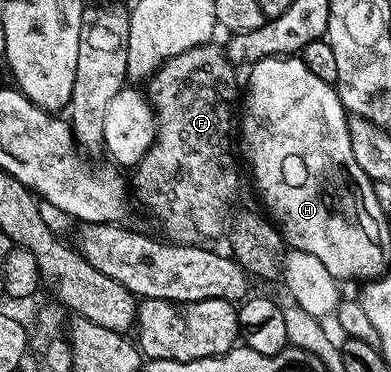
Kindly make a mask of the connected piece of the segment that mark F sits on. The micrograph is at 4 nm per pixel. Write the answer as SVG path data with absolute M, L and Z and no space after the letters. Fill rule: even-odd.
M213 42L199 44L193 49L164 61L157 71L148 77L147 99L153 106L157 118L157 137L145 151L145 157L132 169L131 188L149 207L151 215L161 227L160 235L175 244L205 246L209 240L226 235L231 220L229 207L237 200L241 188L241 176L237 173L237 160L233 157L235 148L235 116L233 103L237 100L237 72L234 61L224 47L216 48Z

